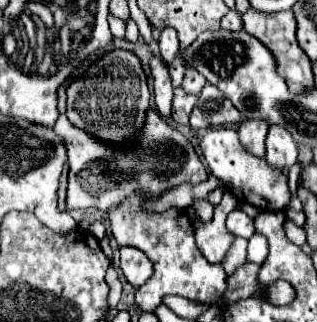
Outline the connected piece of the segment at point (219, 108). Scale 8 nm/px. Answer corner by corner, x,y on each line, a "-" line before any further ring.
205,84
191,112
191,128
195,130
217,128
223,124
237,124
241,122
241,118
243,118
241,112
231,104
229,98
221,94
217,86

